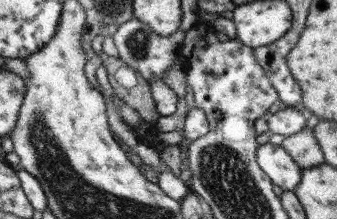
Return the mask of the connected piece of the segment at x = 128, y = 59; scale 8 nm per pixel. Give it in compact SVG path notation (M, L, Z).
M131 18L129 21L121 23L110 38L115 44L118 58L127 67L137 71L147 82L151 82L155 79L161 81L163 71L173 63L176 52L184 40L184 34L185 32L177 30L169 36L157 35L145 23Z

